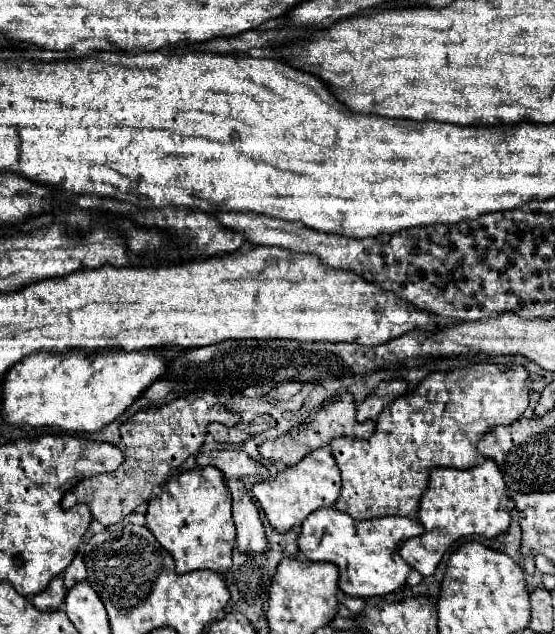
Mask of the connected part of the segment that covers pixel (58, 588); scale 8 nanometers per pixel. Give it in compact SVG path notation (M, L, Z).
M55 576L55 580L51 580L51 584L43 592L33 596L33 606L41 612L55 612L63 606L65 596L67 590L63 586L63 576Z

